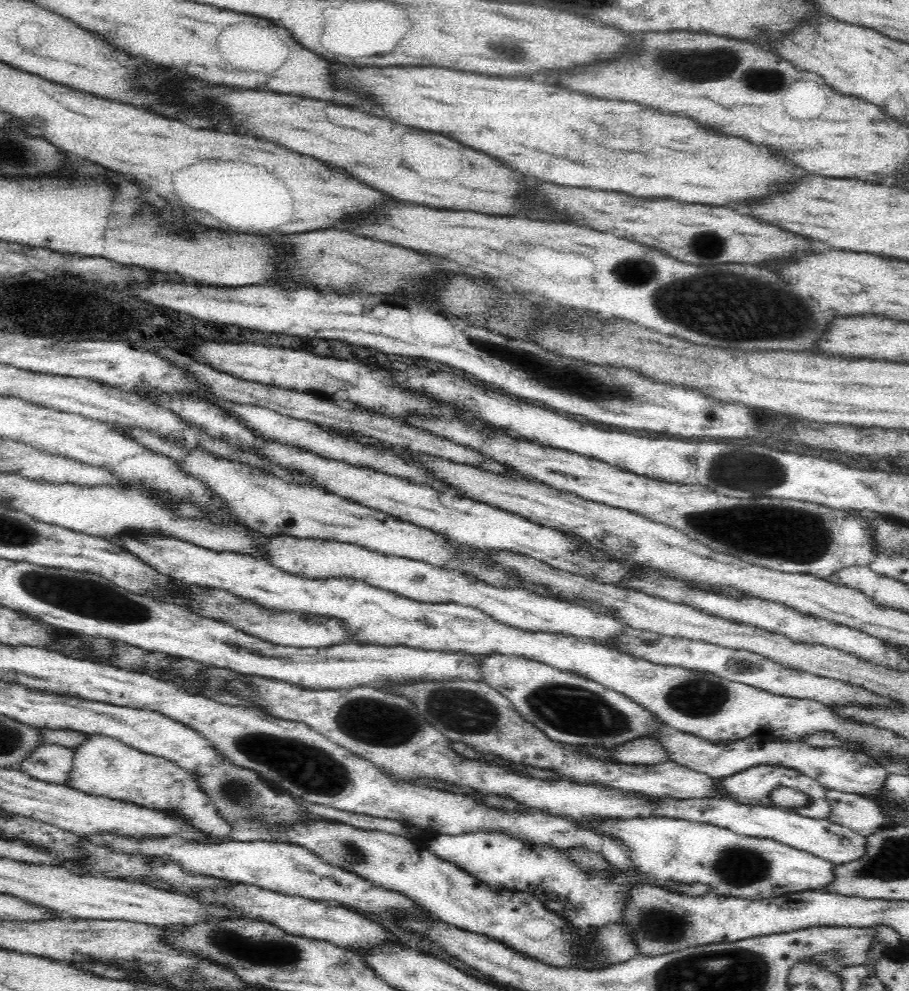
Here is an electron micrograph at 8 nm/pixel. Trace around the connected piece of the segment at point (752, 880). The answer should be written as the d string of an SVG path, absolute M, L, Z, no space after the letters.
M648 817L628 820L592 821L591 823L584 825L587 825L590 830L597 830L597 832L601 832L606 836L617 838L619 842L627 848L629 857L635 864L634 869L638 872L655 876L662 882L677 882L678 884L696 884L696 882L698 882L700 884L707 884L708 886L712 886L712 893L719 894L720 896L738 896L740 898L748 898L750 900L760 900L760 898L766 899L780 896L780 894L786 894L786 892L818 891L818 888L824 888L824 886L826 886L826 884L830 884L830 882L832 882L832 878L834 878L834 875L832 875L834 864L830 861L818 858L808 852L799 851L797 848L792 848L790 845L785 845L772 839L742 836L728 830L727 828L720 828L713 824L704 824L699 823L698 821L688 821L684 819L676 820L662 817Z

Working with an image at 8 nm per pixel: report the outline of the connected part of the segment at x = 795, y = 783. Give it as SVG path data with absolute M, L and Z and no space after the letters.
M758 766L733 774L727 780L722 778L720 780L714 779L714 787L718 791L722 791L722 796L734 799L740 804L765 807L779 807L773 804L773 800L771 799L772 791L775 791L778 787L786 787L806 794L809 803L802 809L784 808L784 810L792 811L800 816L817 819L826 819L826 816L830 814L830 805L828 805L825 795L826 789L818 781L802 773L798 773L798 771L781 768L780 766Z

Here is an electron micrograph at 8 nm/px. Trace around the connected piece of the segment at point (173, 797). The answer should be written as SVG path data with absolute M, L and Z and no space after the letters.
M88 735L76 747L66 785L94 796L109 796L138 806L149 806L172 814L175 812L204 834L217 838L231 836L233 828L218 815L214 803L200 789L194 775L164 758L145 754L108 736Z

